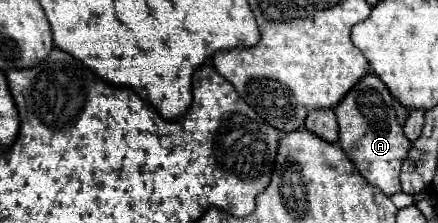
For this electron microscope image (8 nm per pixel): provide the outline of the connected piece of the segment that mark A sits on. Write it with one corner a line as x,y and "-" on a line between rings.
366,73
356,87
352,87
344,99
334,107
340,137
338,143
346,151
346,155
354,161
356,169
364,179
376,187
380,187
388,197
400,193
400,167
410,151
410,139
406,139
402,125
398,123
394,97
382,79
374,73

